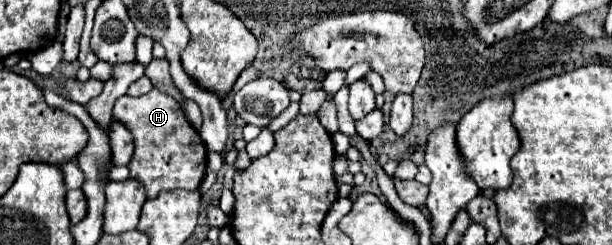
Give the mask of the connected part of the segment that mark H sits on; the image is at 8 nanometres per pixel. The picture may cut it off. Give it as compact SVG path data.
M156 88L138 98L124 94L114 104L112 120L124 124L134 136L134 156L128 168L130 178L146 188L146 198L154 198L158 192L172 188L198 190L206 174L206 146L174 98Z

